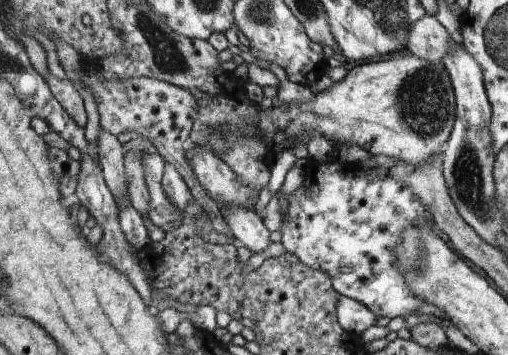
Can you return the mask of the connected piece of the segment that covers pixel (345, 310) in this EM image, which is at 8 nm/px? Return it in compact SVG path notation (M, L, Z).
M341 296L337 305L339 310L339 321L342 327L349 333L360 336L364 330L374 326L378 320L377 316L365 304L357 300Z

